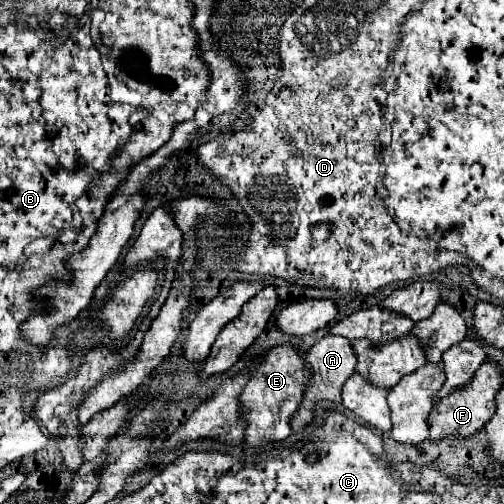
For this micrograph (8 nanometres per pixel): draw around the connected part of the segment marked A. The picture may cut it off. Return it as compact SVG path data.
M325 335L321 341L317 341L311 351L305 357L305 367L311 367L311 385L307 387L307 393L303 393L303 401L299 403L299 411L295 413L295 417L291 417L291 429L297 433L301 431L305 425L309 425L313 421L313 409L319 401L333 401L333 403L341 403L341 389L343 383L347 381L347 377L353 375L355 369L355 353L351 349L351 341L343 339L343 337L335 337L335 335Z

